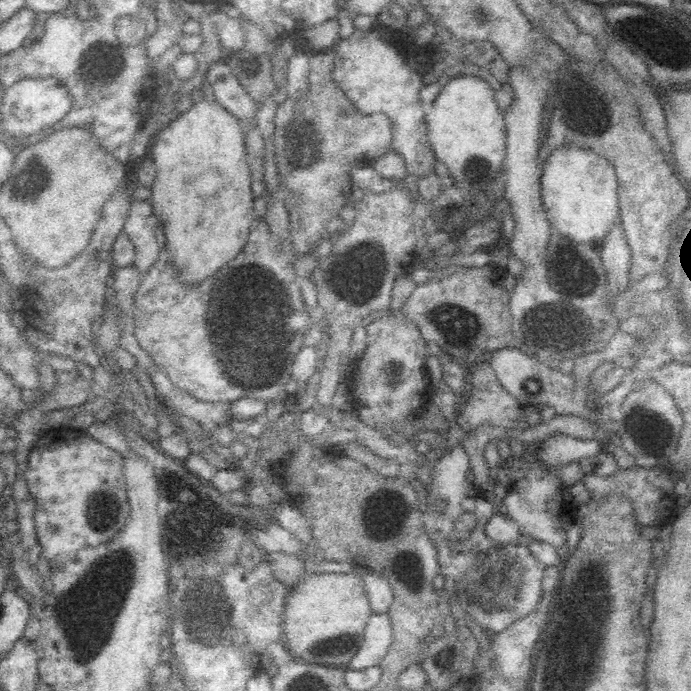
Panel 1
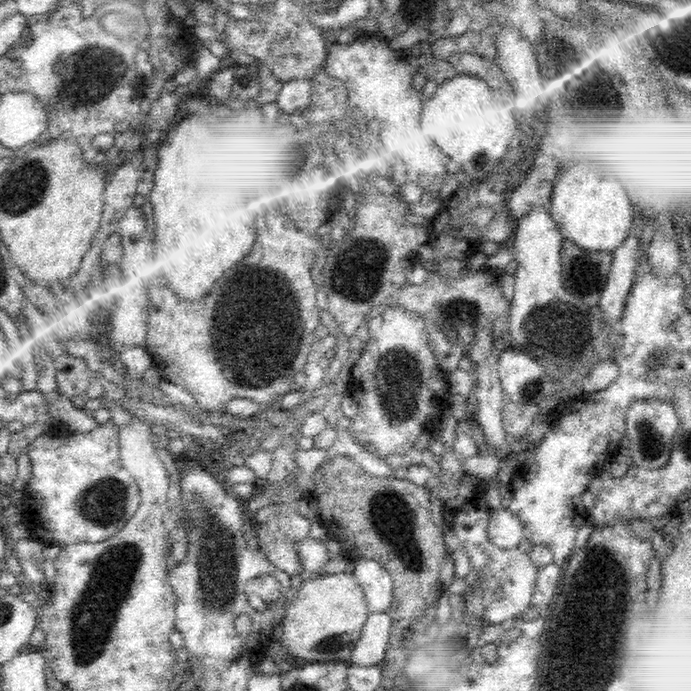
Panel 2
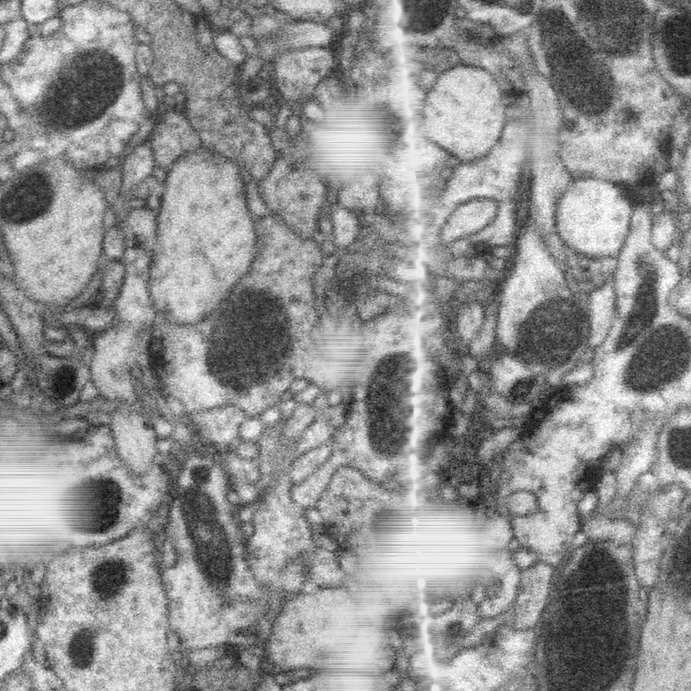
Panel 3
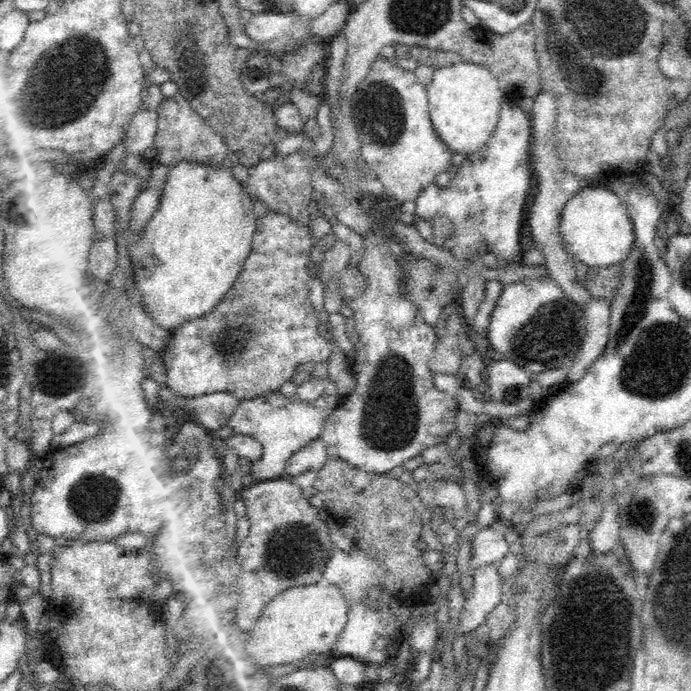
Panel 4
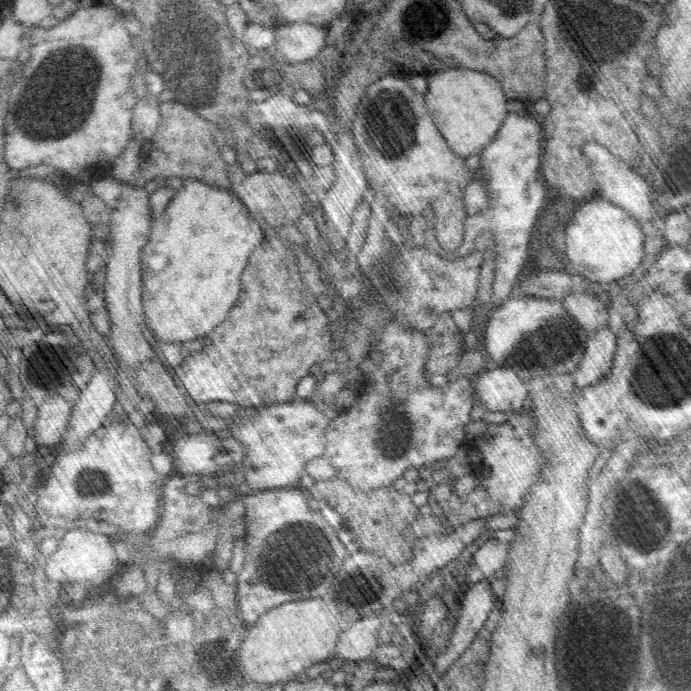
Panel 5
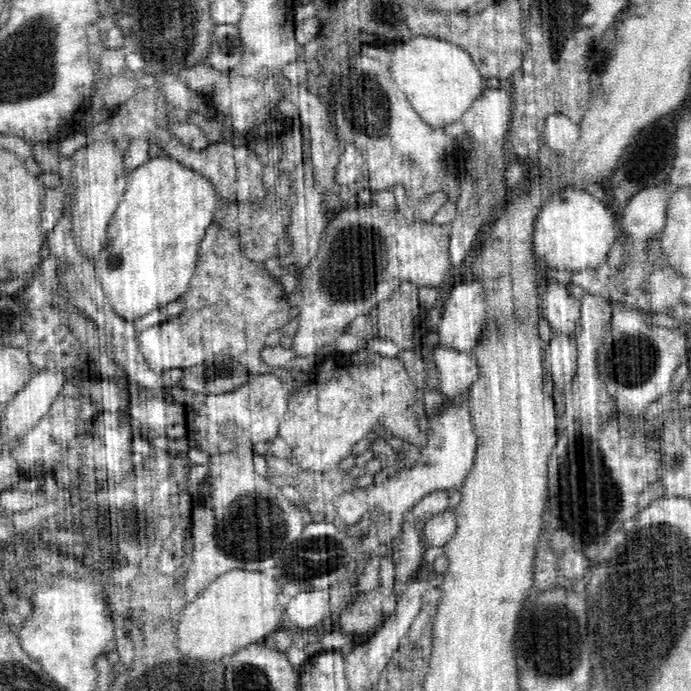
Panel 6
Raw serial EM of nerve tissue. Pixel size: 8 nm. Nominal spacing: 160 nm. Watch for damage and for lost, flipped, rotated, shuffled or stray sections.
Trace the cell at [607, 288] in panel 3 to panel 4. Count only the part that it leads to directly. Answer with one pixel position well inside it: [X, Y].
[597, 314]

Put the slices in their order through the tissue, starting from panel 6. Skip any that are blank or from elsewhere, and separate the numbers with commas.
6, 5, 4, 3, 2, 1

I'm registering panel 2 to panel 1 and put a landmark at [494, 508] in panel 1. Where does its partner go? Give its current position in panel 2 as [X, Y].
[499, 505]

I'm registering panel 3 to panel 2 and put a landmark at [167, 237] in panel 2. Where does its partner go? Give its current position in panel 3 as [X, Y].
[172, 239]

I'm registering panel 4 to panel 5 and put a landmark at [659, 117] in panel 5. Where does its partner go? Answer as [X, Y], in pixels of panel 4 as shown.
[656, 110]

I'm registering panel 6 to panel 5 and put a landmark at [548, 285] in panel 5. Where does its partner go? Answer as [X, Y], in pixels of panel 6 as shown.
[510, 262]

